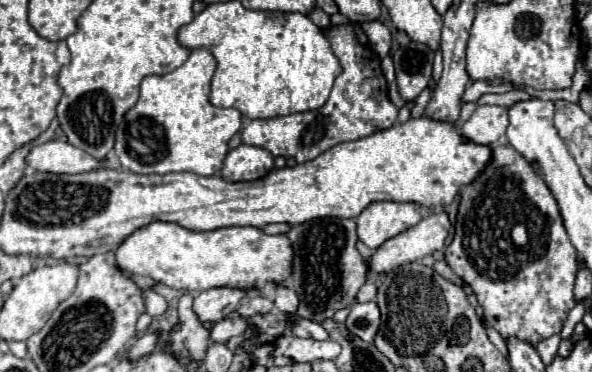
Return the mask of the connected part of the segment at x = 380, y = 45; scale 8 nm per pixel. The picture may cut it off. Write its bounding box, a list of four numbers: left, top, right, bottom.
[359,21,391,57]

